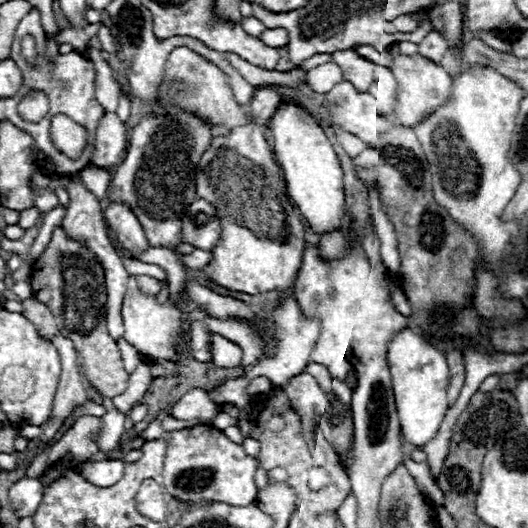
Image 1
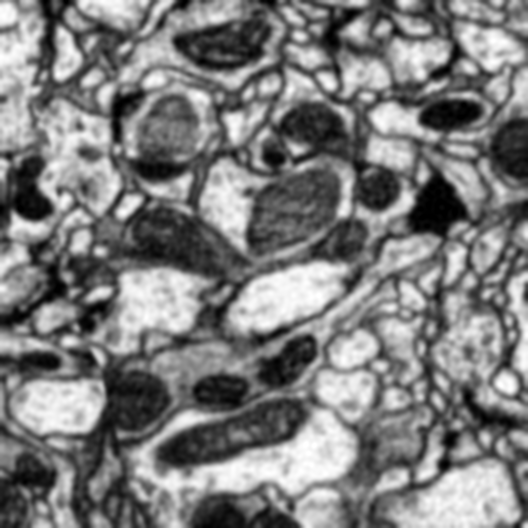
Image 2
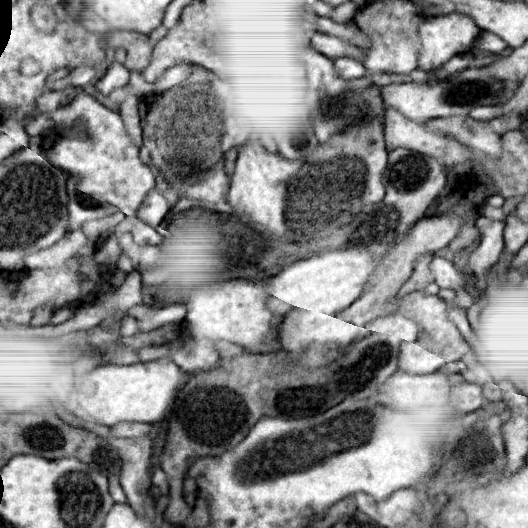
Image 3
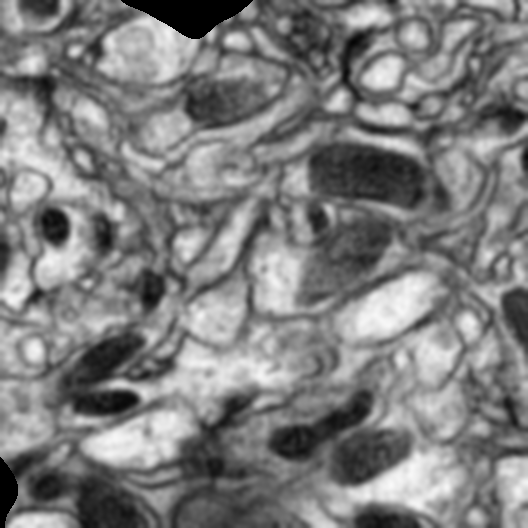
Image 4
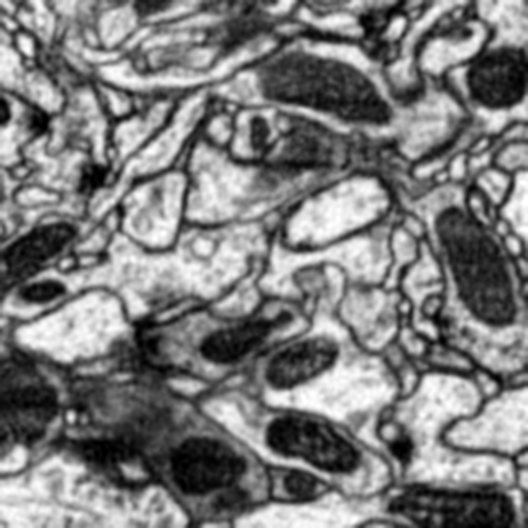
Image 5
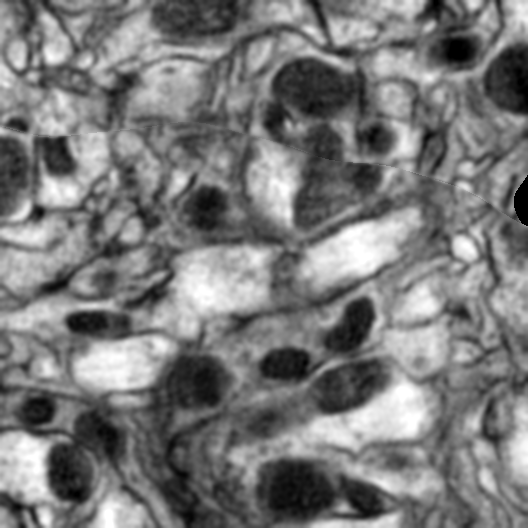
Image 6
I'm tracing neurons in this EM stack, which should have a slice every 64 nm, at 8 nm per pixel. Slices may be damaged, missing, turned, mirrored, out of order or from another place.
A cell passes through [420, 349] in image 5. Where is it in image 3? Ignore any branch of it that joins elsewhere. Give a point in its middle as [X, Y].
[468, 397]

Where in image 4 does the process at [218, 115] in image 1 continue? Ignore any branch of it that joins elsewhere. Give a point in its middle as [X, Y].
[463, 178]

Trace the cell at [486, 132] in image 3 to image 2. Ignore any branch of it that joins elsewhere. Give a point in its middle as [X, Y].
[471, 193]

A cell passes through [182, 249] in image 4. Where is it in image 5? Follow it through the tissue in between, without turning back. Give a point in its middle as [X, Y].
[130, 133]

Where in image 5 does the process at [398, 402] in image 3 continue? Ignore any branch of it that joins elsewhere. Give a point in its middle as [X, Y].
[372, 313]

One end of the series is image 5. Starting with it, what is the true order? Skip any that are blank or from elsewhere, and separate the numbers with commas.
5, 4, 1, 6, 2, 3

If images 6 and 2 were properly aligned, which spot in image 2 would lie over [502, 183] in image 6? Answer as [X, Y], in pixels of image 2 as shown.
[495, 248]

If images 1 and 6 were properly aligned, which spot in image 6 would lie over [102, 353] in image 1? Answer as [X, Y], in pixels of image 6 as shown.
[135, 41]

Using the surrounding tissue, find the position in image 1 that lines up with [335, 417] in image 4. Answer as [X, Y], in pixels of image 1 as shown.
[413, 183]

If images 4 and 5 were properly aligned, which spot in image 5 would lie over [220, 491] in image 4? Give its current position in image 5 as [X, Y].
[141, 388]

